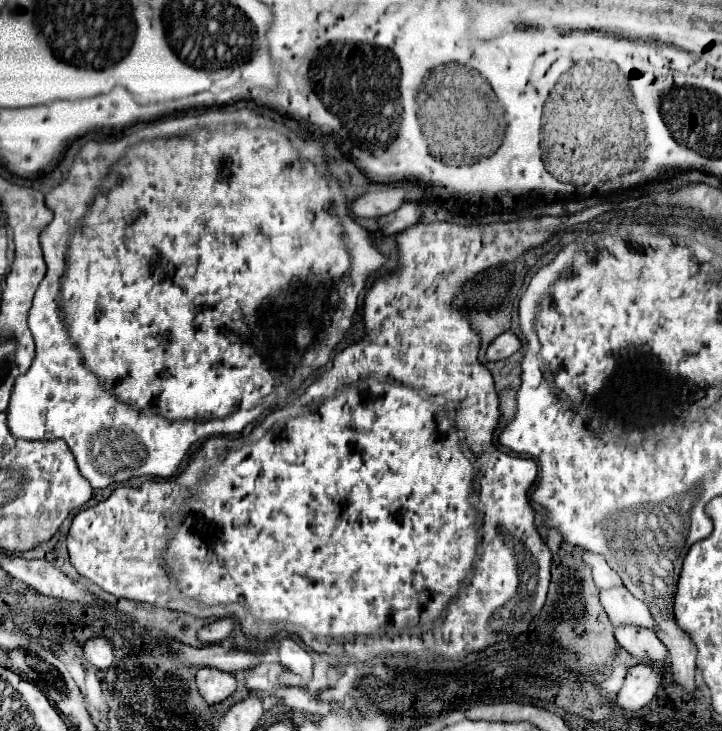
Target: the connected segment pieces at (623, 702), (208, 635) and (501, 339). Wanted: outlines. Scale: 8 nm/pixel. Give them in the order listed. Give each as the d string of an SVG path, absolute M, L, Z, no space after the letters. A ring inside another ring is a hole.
M636 664L628 670L626 682L618 692L616 704L624 710L640 710L646 706L662 684L662 668L658 664Z
M218 618L216 622L202 626L198 632L198 638L206 644L216 644L216 642L222 642L224 638L230 638L232 630L234 630L232 618Z
M504 332L500 334L486 350L486 360L488 362L496 362L496 360L504 360L508 356L512 356L516 350L520 348L520 340L510 334L510 332Z

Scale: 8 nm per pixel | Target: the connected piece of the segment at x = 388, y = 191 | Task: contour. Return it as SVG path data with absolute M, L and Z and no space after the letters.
M392 184L384 190L366 192L352 204L352 212L362 218L380 218L400 208L406 200L406 184Z

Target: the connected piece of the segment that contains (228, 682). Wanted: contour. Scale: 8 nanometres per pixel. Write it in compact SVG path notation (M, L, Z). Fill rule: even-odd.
M202 666L196 674L196 684L208 704L218 704L236 690L236 676L212 666Z

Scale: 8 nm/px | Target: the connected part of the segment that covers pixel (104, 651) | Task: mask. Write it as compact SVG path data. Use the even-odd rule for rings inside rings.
M96 636L96 638L90 638L86 644L84 644L84 656L90 660L90 664L94 664L96 668L104 670L112 664L114 660L114 652L112 652L112 644L110 640L106 640L104 636Z

